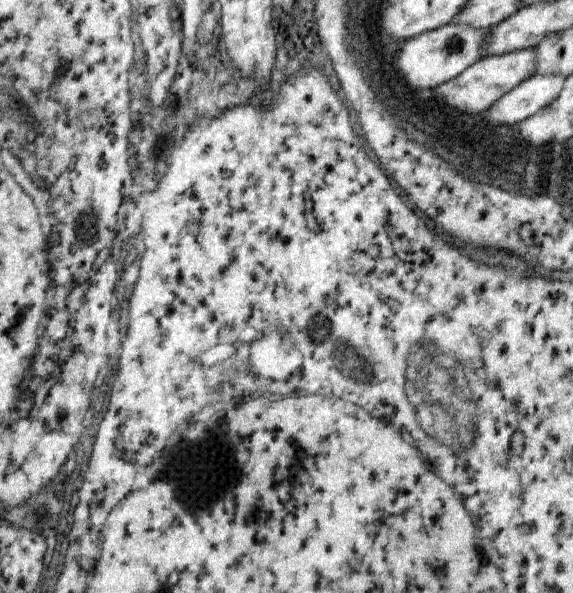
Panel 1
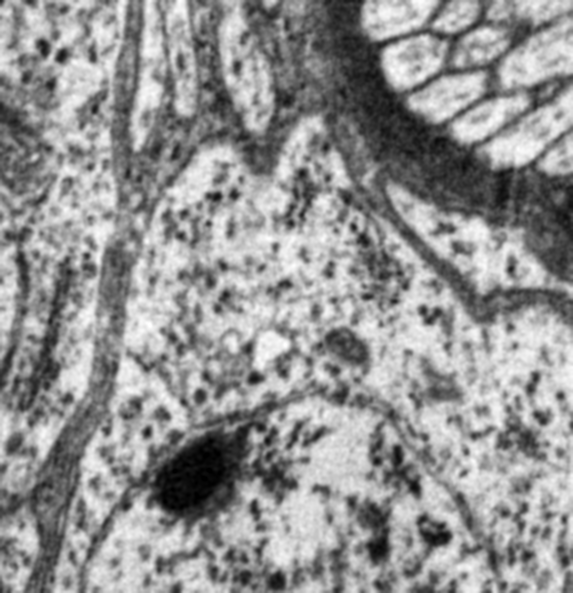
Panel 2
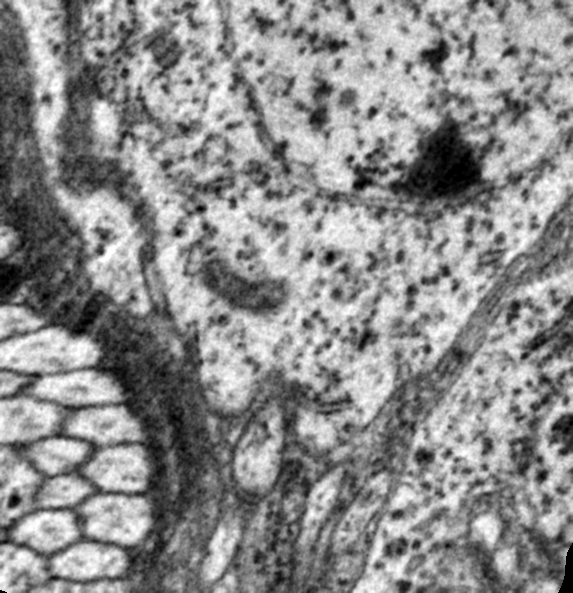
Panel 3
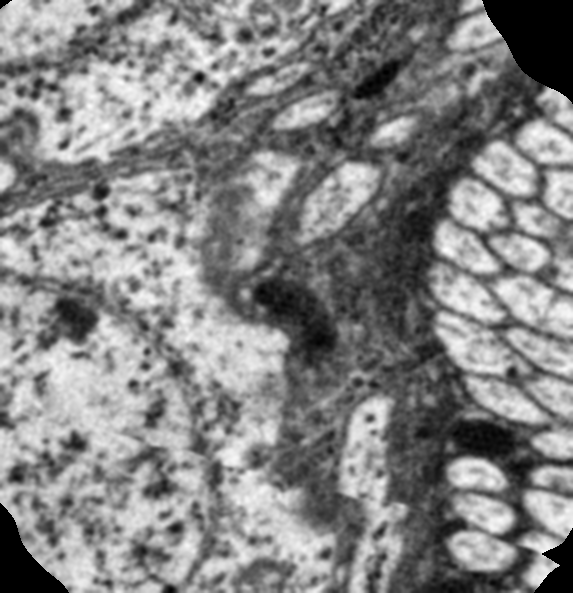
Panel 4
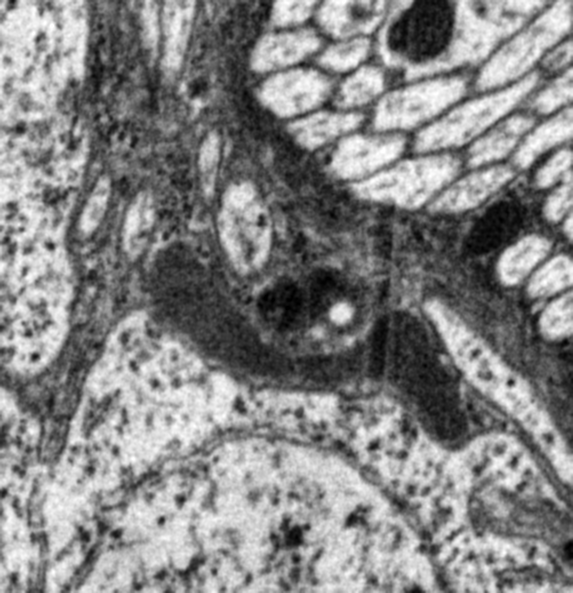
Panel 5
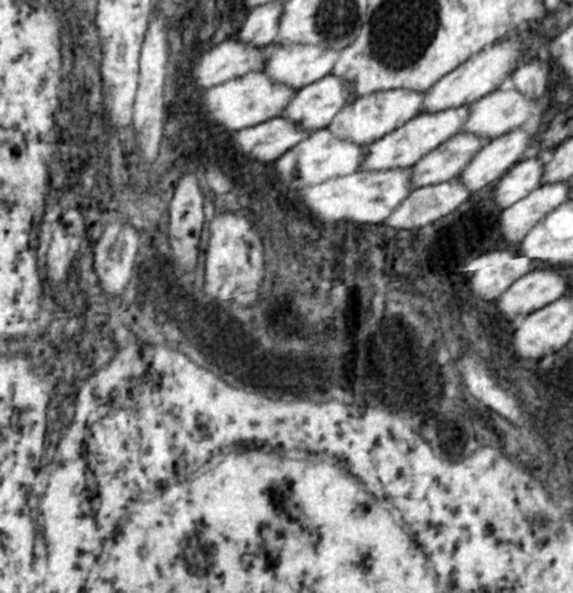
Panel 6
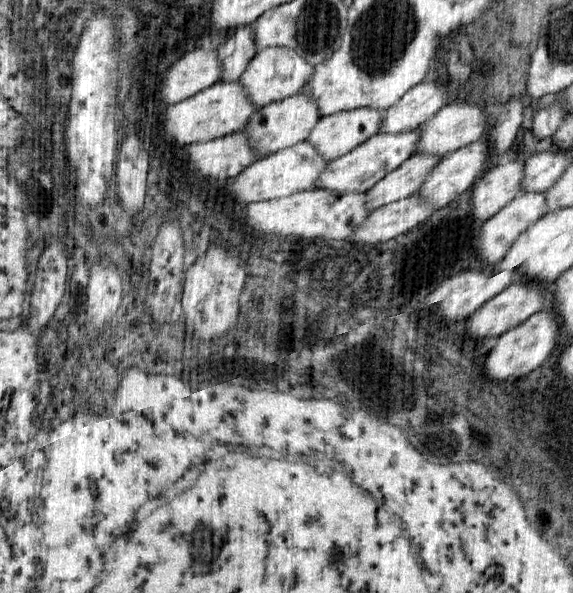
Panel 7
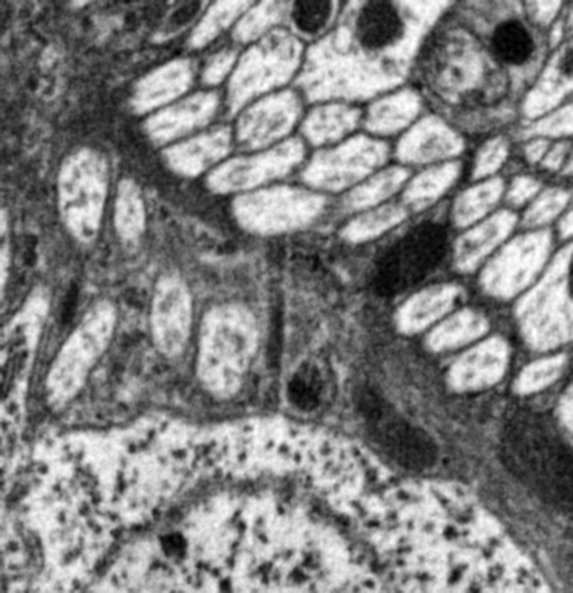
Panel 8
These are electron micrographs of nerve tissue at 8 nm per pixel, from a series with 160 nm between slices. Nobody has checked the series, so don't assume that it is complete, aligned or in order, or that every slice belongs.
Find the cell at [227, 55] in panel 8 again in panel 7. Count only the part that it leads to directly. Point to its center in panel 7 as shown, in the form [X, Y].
[235, 55]

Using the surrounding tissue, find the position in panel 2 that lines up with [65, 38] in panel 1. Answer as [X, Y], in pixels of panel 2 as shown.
[66, 38]

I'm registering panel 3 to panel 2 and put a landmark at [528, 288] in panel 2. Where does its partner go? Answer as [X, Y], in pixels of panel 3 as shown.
[58, 213]

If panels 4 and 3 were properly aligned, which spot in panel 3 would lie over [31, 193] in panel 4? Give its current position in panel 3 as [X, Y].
[546, 256]

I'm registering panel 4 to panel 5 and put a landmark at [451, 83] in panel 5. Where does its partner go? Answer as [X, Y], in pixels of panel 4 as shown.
[544, 299]

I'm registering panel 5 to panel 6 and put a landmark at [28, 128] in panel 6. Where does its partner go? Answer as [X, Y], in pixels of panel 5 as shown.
[36, 127]

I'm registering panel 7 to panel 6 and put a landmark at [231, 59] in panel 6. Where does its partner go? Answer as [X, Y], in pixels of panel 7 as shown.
[233, 61]

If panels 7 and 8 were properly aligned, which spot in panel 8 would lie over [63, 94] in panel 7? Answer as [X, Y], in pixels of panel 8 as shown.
[76, 94]

